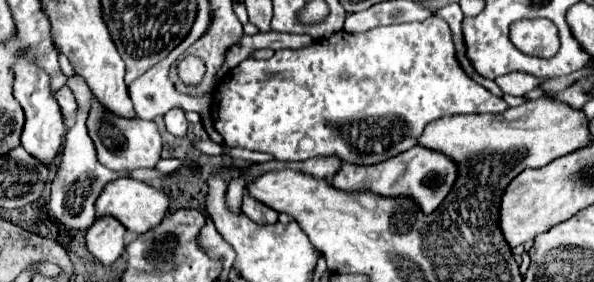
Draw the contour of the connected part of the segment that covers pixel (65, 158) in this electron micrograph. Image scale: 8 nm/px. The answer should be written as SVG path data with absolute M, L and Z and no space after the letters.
M70 76L68 78L68 86L72 88L80 110L76 114L74 124L70 126L70 130L64 136L64 146L62 146L62 152L60 152L58 172L56 172L54 180L52 180L50 208L52 208L54 218L58 222L62 222L66 228L70 228L70 230L86 230L96 220L96 216L94 216L94 200L98 198L98 192L102 192L102 188L110 180L116 180L116 178L122 178L122 176L130 176L130 178L151 183L152 180L162 179L166 175L161 174L156 169L146 168L138 168L138 172L114 172L114 170L106 168L104 164L100 164L98 158L96 158L94 142L90 140L88 130L86 130L86 116L88 116L88 110L86 108L90 108L90 96L92 96L92 92L86 86L86 82L84 82L82 76Z

